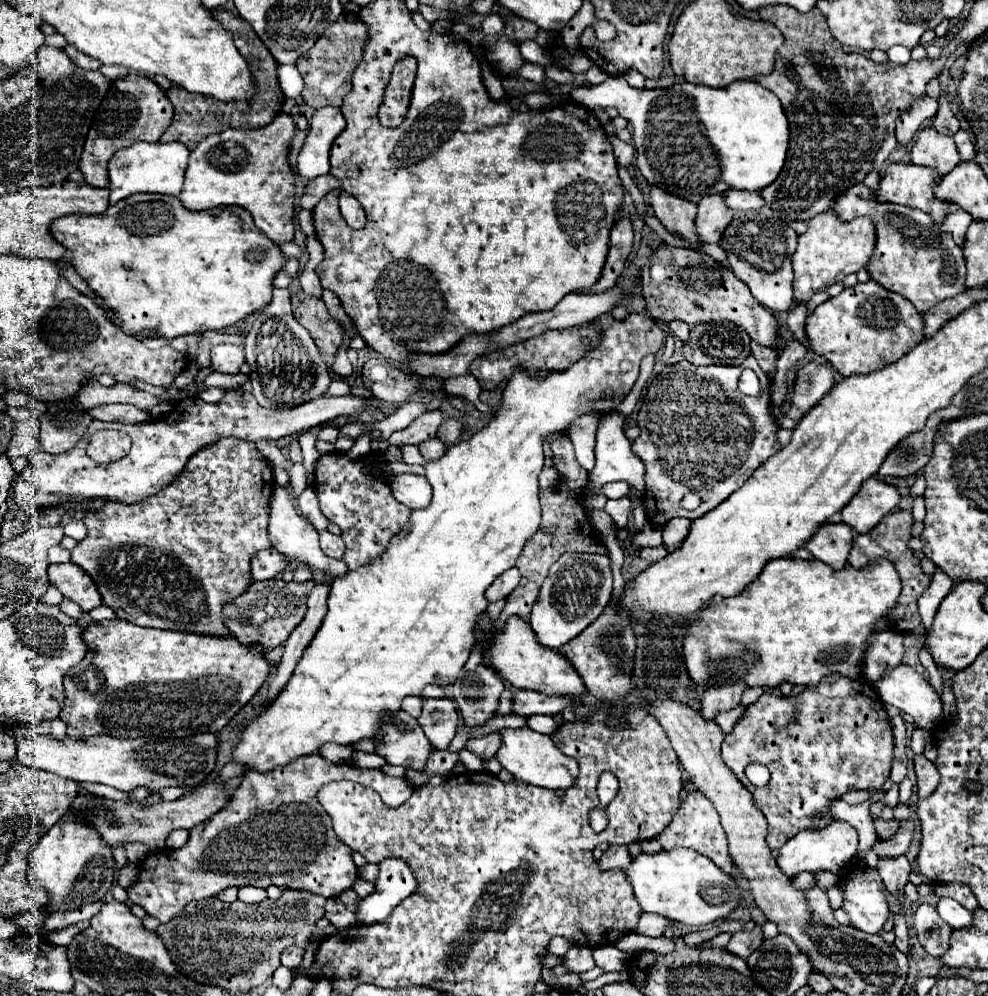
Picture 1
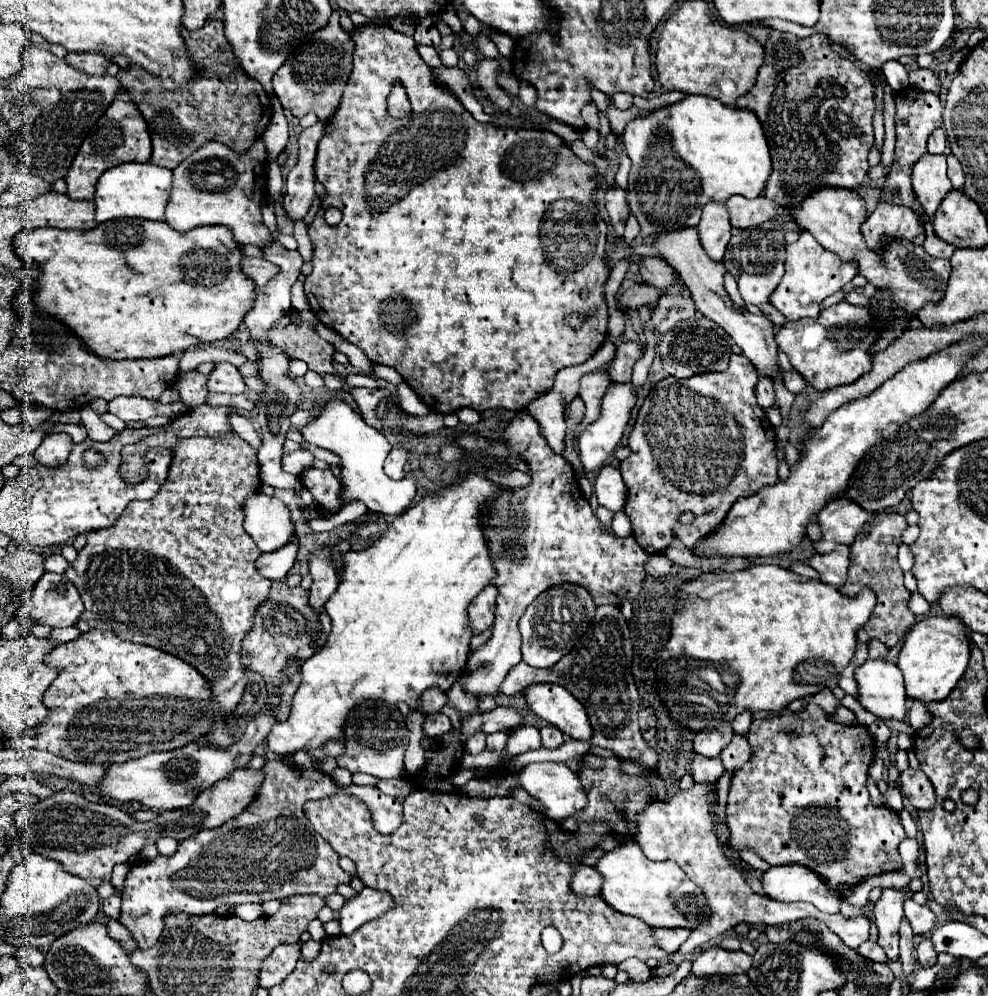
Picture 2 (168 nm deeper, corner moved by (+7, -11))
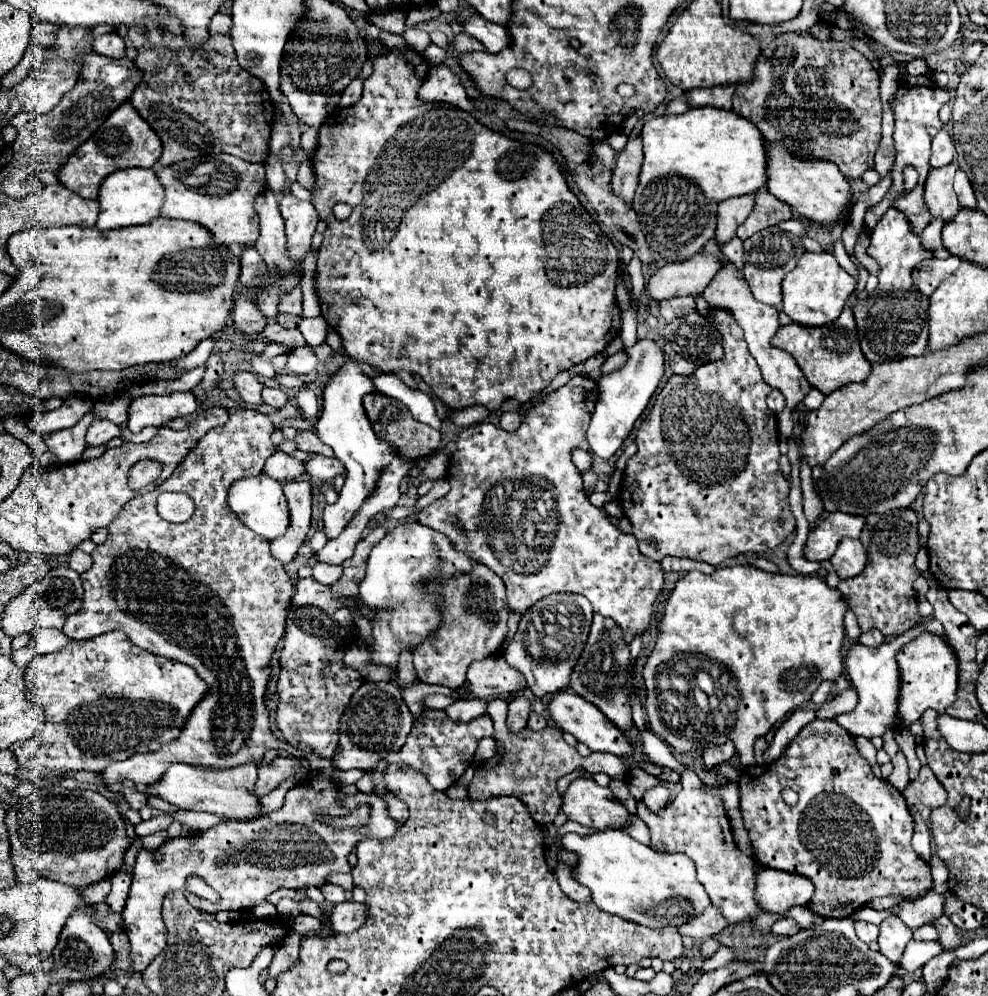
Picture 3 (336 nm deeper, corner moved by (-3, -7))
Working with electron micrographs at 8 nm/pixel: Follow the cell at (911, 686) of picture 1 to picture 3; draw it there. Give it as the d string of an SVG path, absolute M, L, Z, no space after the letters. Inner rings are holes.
M892 638L876 648L868 648L862 644L852 644L846 652L846 672L856 684L858 706L848 712L836 716L840 728L844 728L852 736L882 736L886 730L896 724L896 708L898 708L898 692L900 692L900 672L896 666L896 652L900 650L900 638Z

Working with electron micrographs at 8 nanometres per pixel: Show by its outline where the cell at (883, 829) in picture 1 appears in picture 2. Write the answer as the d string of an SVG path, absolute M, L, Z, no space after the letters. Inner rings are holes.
M822 690L822 692L814 694L808 700L806 708L800 710L798 714L782 712L782 714L772 714L772 716L766 716L766 718L752 720L752 726L750 726L750 732L748 732L748 742L752 746L754 756L740 770L736 770L734 776L732 776L732 786L730 786L730 794L728 794L728 826L730 826L730 832L732 832L730 842L736 850L754 850L770 866L778 866L778 864L786 864L786 862L796 862L796 864L808 866L810 870L818 872L830 884L830 888L842 892L844 886L852 886L852 884L856 884L856 882L860 882L860 880L864 880L872 874L884 874L884 872L898 870L900 868L898 844L906 838L906 832L904 832L896 812L890 812L884 806L876 808L870 802L866 780L868 780L870 764L874 762L874 756L876 756L876 740L868 732L868 728L862 726L862 724L852 724L852 726L838 724L834 720L834 712L836 712L838 704L840 704L840 700L832 694L832 690Z

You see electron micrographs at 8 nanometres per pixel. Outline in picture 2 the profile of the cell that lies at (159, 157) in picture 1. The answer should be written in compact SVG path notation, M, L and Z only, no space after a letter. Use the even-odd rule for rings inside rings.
M124 162L106 170L96 184L96 222L106 222L114 218L146 218L162 220L166 212L166 202L170 198L172 170L164 166L154 166L152 162Z

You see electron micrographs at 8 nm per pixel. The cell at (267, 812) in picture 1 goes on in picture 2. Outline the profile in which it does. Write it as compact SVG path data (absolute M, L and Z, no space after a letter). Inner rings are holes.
M280 758L268 760L262 772L264 780L242 814L218 828L200 830L182 840L176 854L170 858L156 856L130 868L122 892L120 922L132 932L140 948L156 944L164 930L164 916L174 910L200 916L216 912L222 904L262 904L272 898L284 900L294 894L316 894L324 898L334 894L338 884L348 884L352 876L340 868L338 854L308 826L308 818L302 810L308 800L340 792L354 794L366 802L378 832L390 834L402 824L402 802L382 794L376 786L350 784L342 788L320 770L294 768Z

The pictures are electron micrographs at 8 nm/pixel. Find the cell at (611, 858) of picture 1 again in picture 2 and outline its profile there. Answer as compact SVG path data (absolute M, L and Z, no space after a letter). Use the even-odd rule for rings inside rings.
M582 866L582 868L576 870L576 874L574 874L572 882L570 882L570 888L578 896L594 896L594 894L600 894L602 876L598 874L596 868Z

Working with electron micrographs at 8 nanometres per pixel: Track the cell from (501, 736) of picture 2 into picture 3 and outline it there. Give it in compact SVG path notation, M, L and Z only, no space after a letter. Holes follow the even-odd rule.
M514 698L510 704L508 704L508 728L512 732L520 732L526 728L526 720L528 720L528 714L530 714L530 700L528 698Z

